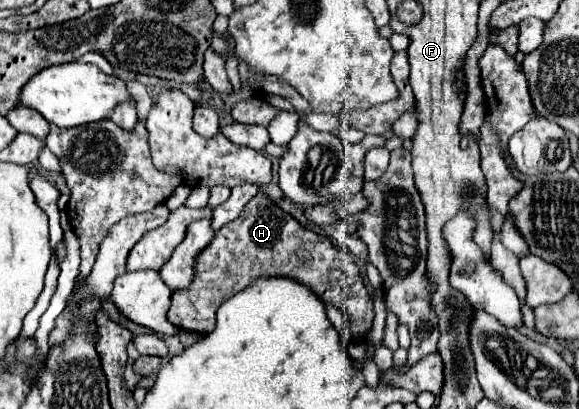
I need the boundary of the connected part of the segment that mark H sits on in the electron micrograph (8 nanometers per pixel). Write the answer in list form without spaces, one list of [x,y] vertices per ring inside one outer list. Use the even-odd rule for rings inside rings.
[[[259,192],[249,202],[249,206],[245,206],[243,214],[237,220],[229,222],[227,226],[223,226],[215,234],[211,244],[203,250],[203,254],[199,254],[199,260],[197,260],[195,268],[197,268],[195,282],[191,284],[189,290],[173,292],[171,308],[169,308],[169,314],[167,314],[167,318],[177,328],[183,328],[183,330],[191,330],[191,332],[199,332],[199,334],[211,332],[213,326],[215,326],[217,308],[227,298],[231,298],[235,292],[243,290],[255,278],[261,278],[261,276],[289,276],[289,278],[295,278],[295,280],[307,284],[313,292],[319,294],[319,298],[323,302],[333,302],[335,306],[339,306],[341,310],[345,310],[349,314],[349,328],[351,328],[351,332],[357,340],[363,340],[363,336],[367,334],[367,330],[371,328],[371,322],[373,322],[373,302],[371,302],[371,296],[369,296],[369,292],[363,284],[357,262],[349,254],[341,252],[337,246],[333,246],[327,238],[321,238],[319,234],[303,228],[291,214],[283,212],[263,192]]]

